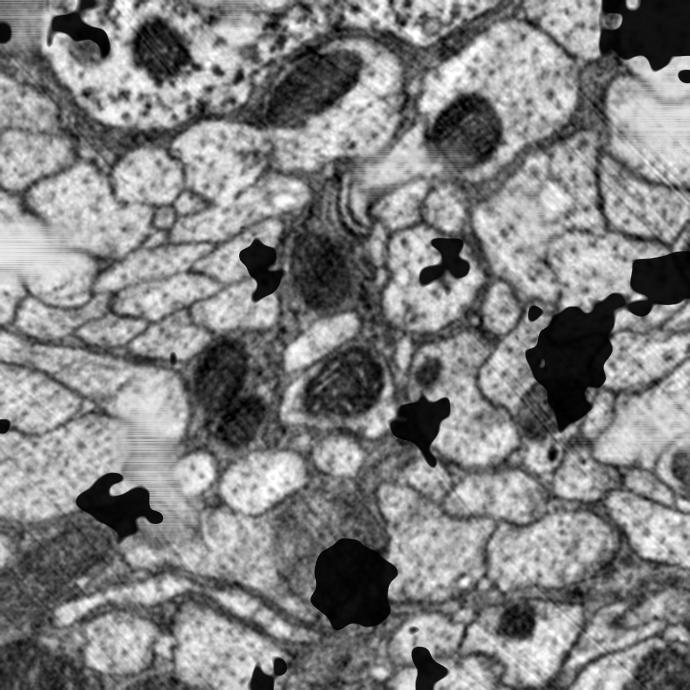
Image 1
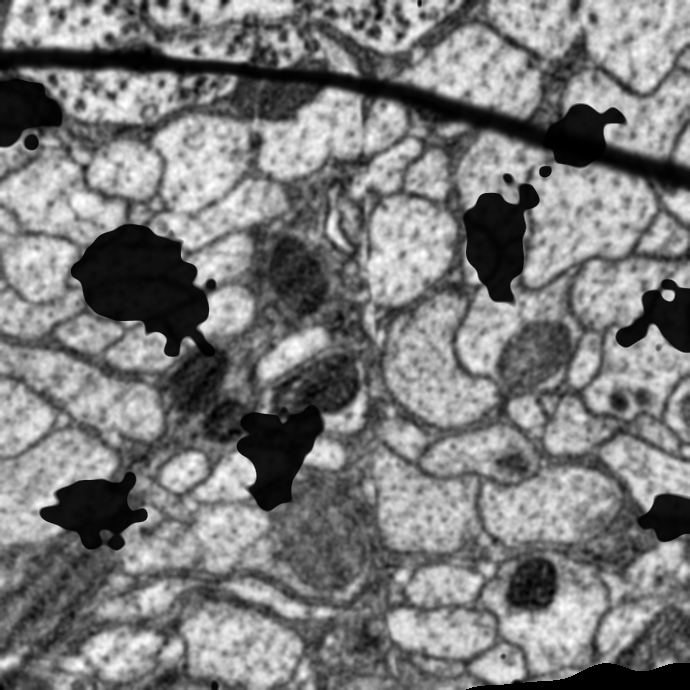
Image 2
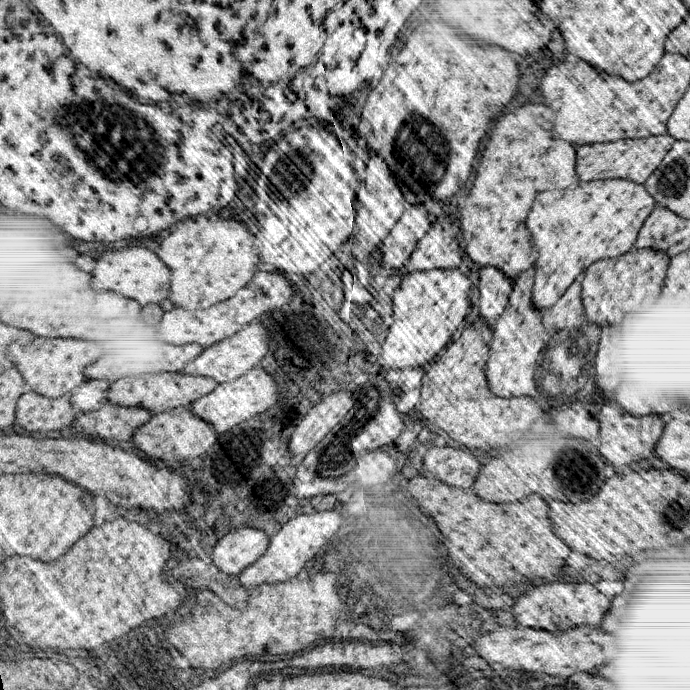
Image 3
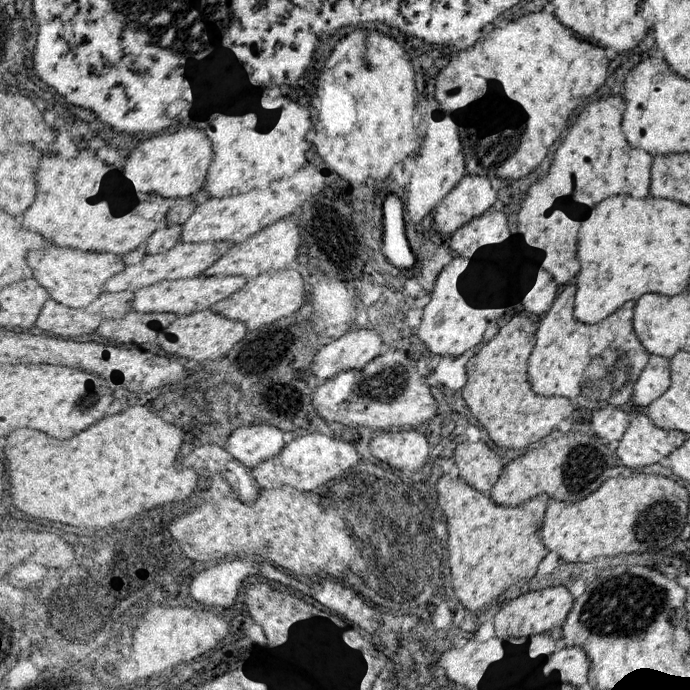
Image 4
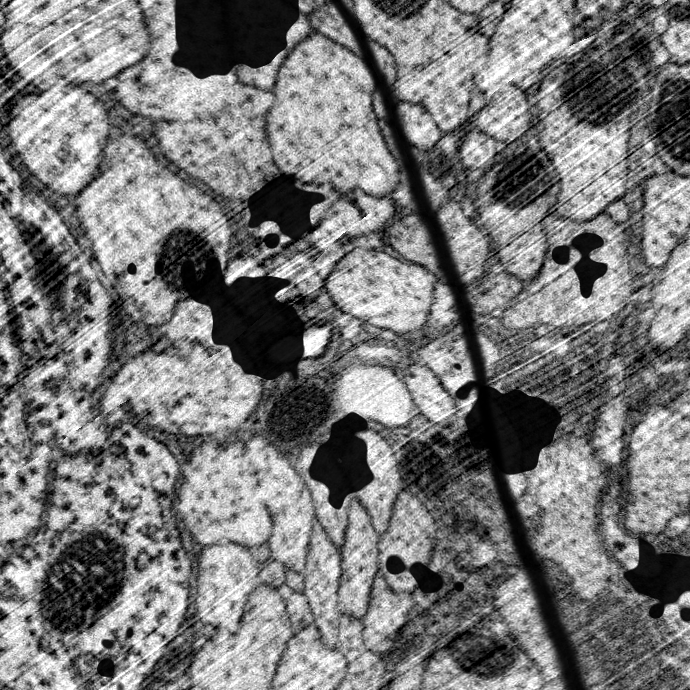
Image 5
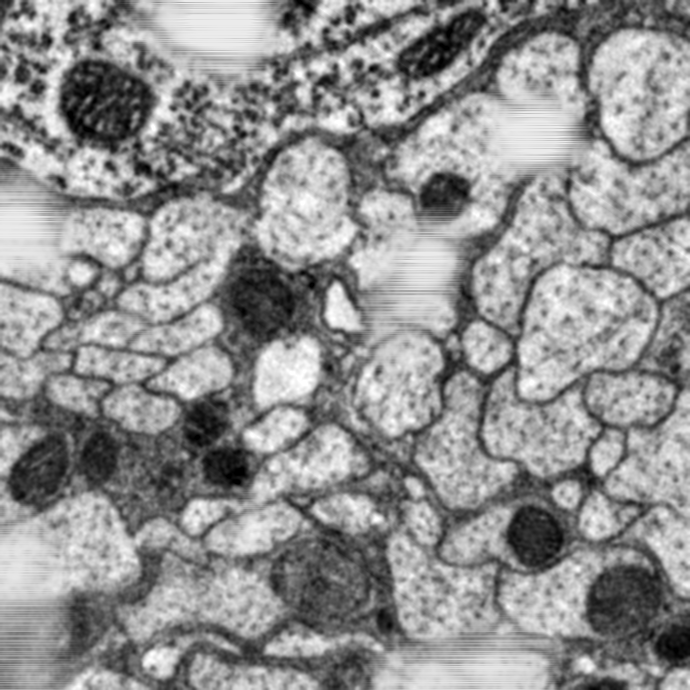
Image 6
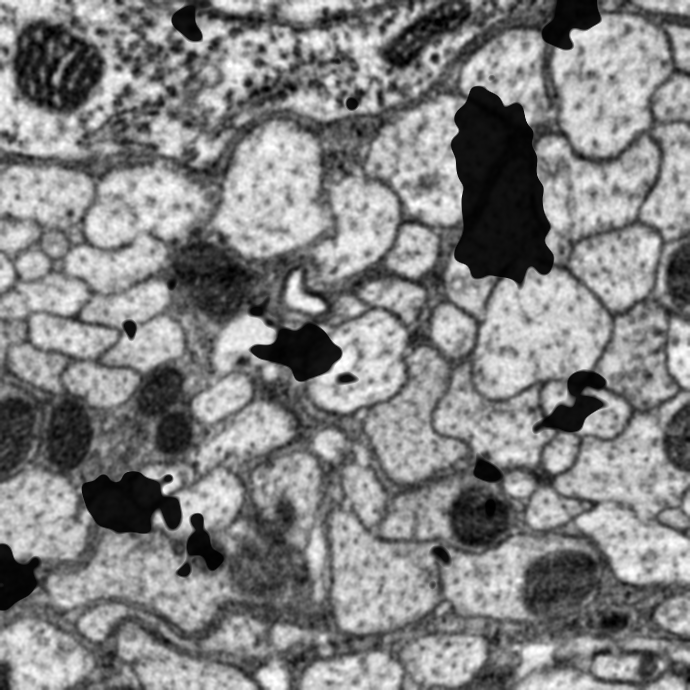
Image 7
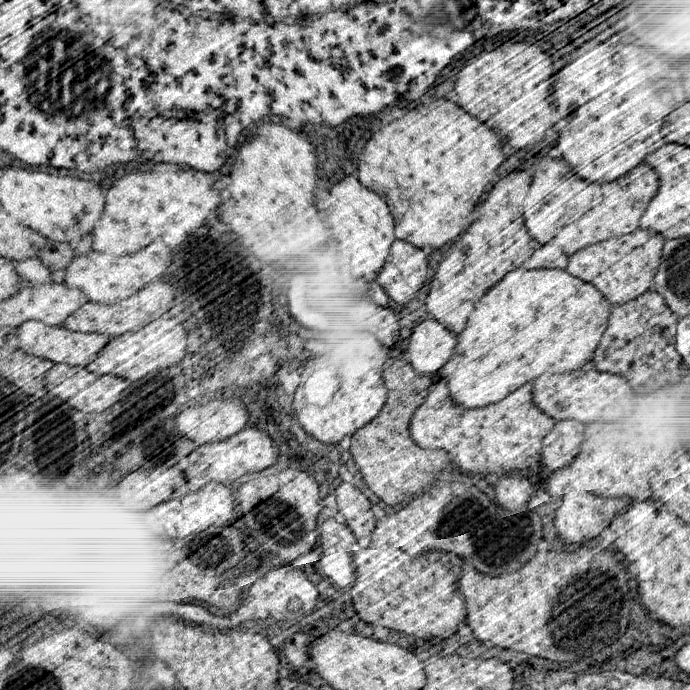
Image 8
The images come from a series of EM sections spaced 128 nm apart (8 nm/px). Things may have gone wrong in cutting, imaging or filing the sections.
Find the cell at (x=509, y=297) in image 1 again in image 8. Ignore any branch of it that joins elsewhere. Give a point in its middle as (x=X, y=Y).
(x=432, y=345)

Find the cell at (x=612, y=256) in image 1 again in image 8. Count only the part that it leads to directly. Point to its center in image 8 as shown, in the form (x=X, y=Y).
(x=537, y=324)

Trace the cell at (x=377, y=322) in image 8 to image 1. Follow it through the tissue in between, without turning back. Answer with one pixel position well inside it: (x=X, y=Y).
(x=446, y=208)

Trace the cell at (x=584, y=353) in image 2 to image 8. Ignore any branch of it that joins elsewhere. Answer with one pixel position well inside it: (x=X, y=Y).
(x=563, y=447)

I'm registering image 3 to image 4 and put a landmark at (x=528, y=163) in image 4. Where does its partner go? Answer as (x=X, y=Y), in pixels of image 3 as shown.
(x=450, y=182)

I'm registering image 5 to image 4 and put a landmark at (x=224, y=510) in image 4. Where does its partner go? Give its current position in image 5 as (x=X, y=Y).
(x=557, y=532)

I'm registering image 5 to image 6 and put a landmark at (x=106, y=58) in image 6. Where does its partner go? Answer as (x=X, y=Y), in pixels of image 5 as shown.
(x=43, y=593)

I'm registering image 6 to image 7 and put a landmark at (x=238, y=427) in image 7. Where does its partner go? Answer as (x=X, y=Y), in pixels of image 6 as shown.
(x=282, y=463)

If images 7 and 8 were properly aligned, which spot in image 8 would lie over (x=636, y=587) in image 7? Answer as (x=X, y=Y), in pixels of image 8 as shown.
(x=669, y=625)

